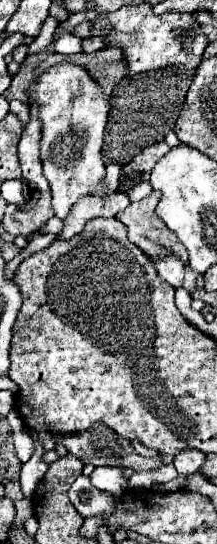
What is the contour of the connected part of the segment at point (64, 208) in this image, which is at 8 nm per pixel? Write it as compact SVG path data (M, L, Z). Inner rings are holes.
M58 64L30 84L28 96L40 106L42 140L40 158L44 176L52 188L52 208L58 218L66 218L70 206L88 194L106 196L102 190L104 164L100 156L102 136L108 122L108 106L102 88L82 66Z

